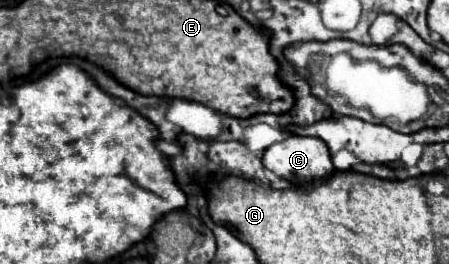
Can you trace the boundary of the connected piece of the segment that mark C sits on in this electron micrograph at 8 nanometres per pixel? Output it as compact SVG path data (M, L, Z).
M287 136L283 142L271 144L263 154L263 166L295 186L309 184L311 180L325 180L335 172L331 164L331 154L325 142L319 138L309 138L309 136Z

